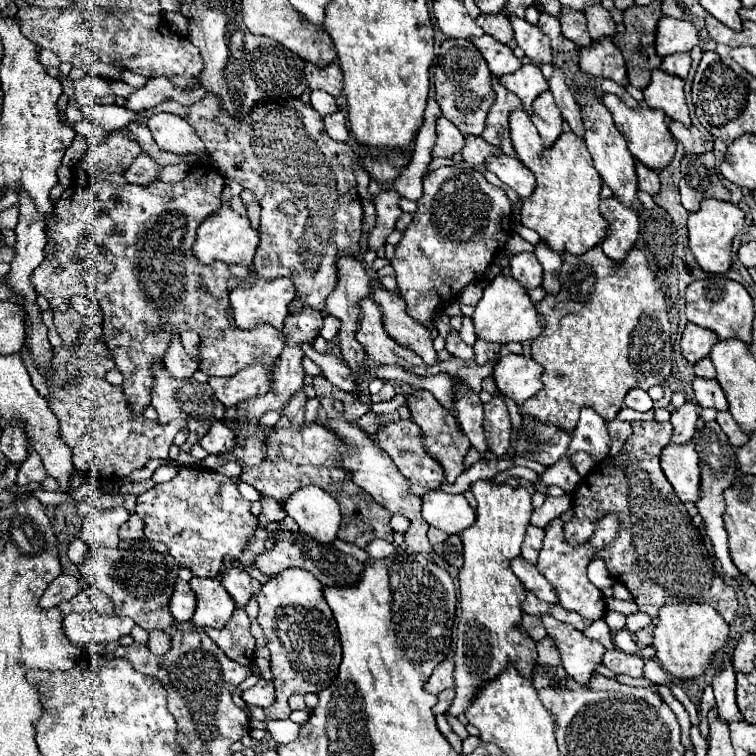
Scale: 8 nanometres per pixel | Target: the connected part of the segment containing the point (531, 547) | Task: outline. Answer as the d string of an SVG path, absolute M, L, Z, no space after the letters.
M528 526L526 538L524 538L524 544L522 544L522 558L528 560L534 566L538 562L538 552L542 548L542 540L544 540L544 530L536 528L536 526Z

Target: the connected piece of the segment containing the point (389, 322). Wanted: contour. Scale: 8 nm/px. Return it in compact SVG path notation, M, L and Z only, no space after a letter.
M374 288L372 300L382 308L384 330L392 340L422 356L426 364L438 362L436 350L432 348L432 340L428 336L428 328L424 328L422 324L416 324L416 320L412 320L406 314L406 304L396 292Z

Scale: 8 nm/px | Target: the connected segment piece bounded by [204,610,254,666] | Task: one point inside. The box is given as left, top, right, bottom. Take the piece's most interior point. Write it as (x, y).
(235, 639)

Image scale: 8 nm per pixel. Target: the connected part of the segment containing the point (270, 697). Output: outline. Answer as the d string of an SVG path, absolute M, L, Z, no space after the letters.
M260 678L252 688L244 690L242 692L242 700L250 706L260 706L260 708L266 708L274 702L274 686L272 682Z

